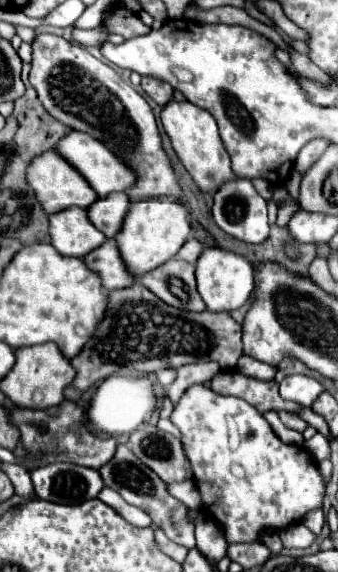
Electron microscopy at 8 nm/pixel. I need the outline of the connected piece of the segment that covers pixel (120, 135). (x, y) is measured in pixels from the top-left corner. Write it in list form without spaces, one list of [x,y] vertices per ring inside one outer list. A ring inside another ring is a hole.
[[[38,35],[34,41],[30,85],[36,89],[42,107],[62,125],[74,131],[84,131],[104,143],[126,167],[136,175],[136,181],[126,195],[130,201],[144,201],[152,197],[172,197],[184,203],[184,191],[162,149],[160,131],[146,99],[124,83],[120,75],[92,57],[84,47],[74,45],[56,35]]]

